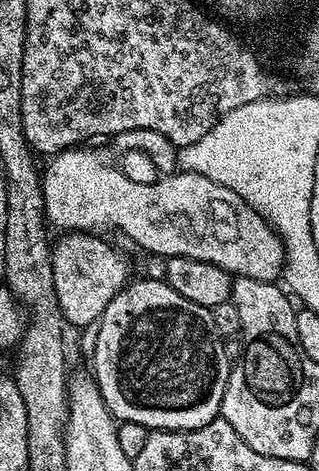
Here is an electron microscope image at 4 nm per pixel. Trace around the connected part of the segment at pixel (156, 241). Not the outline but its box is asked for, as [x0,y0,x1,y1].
[42,145,284,283]

